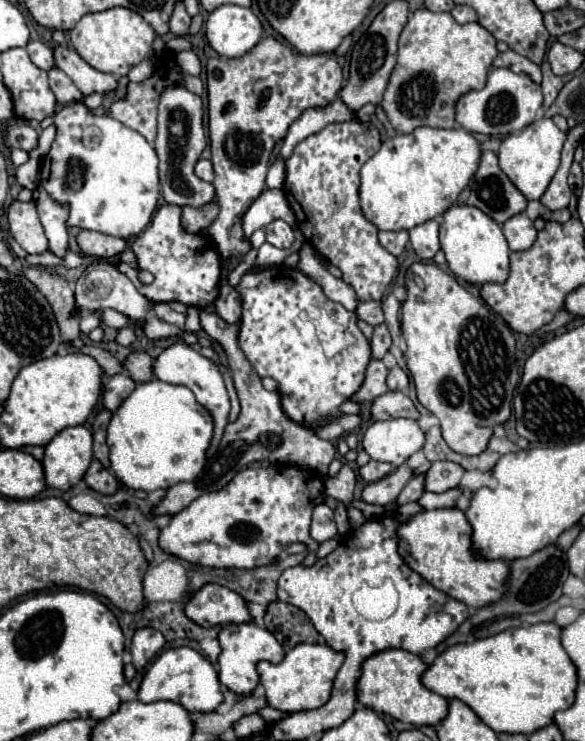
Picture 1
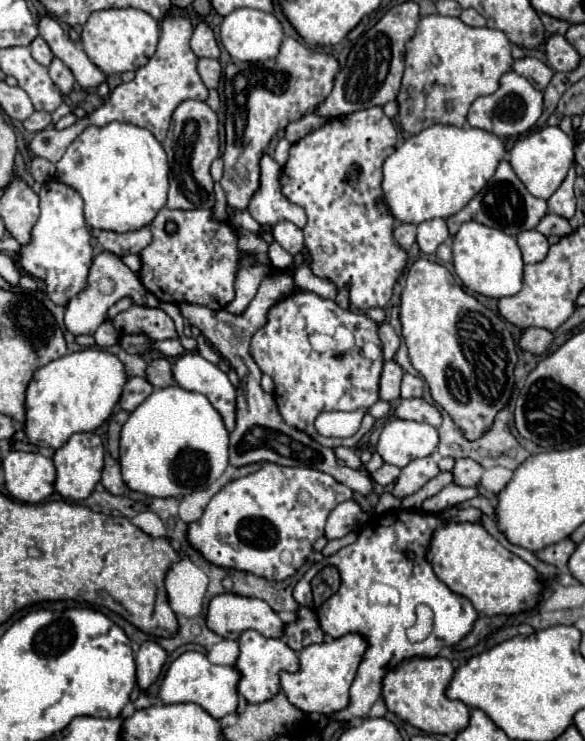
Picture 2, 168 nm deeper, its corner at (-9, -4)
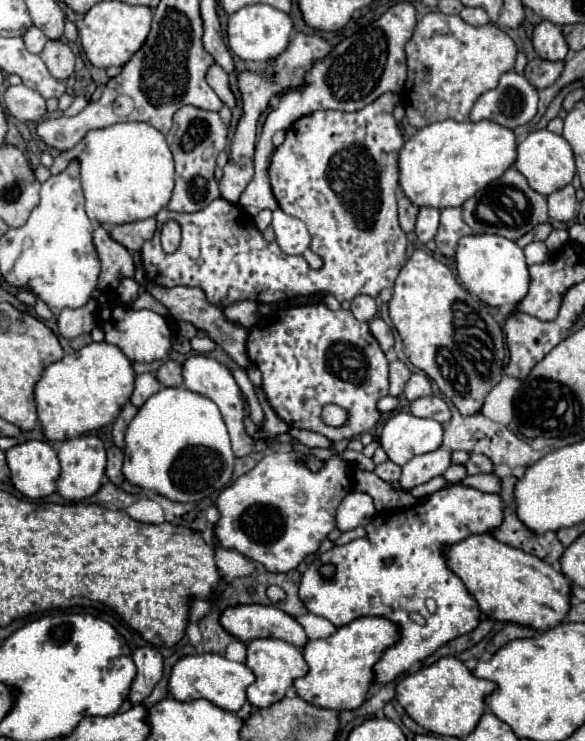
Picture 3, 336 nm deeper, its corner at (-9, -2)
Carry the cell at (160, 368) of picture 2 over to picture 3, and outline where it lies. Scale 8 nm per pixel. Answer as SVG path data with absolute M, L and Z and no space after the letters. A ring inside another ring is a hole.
M167 360L159 366L155 378L163 384L163 386L181 386L183 378L181 378L181 364Z

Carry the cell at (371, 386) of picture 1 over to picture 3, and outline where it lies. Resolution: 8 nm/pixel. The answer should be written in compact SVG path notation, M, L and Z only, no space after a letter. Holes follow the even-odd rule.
M395 360L389 364L389 394L391 396L399 396L409 380L411 372L409 368L401 362L401 360Z

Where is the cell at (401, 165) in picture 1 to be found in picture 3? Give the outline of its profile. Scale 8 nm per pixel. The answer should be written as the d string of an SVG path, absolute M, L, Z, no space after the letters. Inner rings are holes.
M443 120L417 130L399 152L399 186L417 208L461 206L515 162L515 134L497 122Z

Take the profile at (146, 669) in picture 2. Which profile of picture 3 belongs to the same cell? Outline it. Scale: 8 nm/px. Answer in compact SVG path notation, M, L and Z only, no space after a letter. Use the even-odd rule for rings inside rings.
M153 646L139 647L132 652L131 656L137 666L137 676L131 686L129 700L133 704L139 704L153 692L153 686L161 680L164 658L161 652Z

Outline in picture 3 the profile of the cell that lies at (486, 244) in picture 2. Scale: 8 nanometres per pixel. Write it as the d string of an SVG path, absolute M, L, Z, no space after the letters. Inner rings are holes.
M499 234L463 236L455 254L457 274L463 286L489 306L513 306L525 298L529 288L529 272L523 250Z

